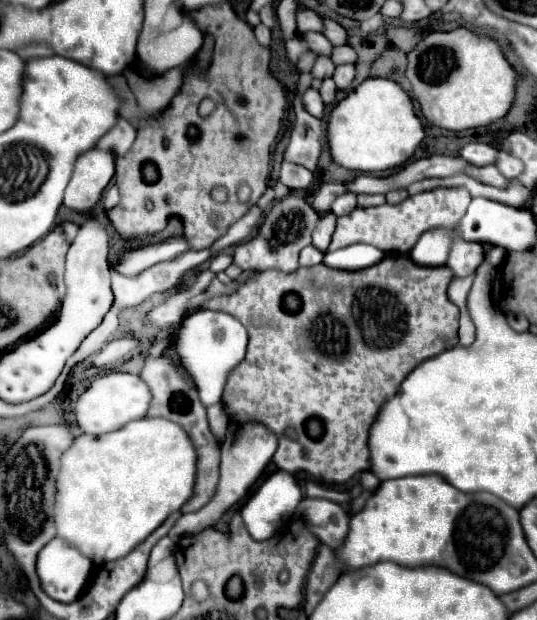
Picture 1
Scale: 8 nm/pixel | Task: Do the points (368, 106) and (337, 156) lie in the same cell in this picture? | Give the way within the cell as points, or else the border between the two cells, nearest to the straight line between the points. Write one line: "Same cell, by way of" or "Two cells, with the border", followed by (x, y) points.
Same cell, by way of (356, 131)

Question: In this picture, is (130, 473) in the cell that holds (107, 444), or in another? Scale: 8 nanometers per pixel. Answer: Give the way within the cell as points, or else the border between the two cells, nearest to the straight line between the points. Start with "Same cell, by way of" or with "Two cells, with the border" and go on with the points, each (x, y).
Same cell, by way of (125, 458)

